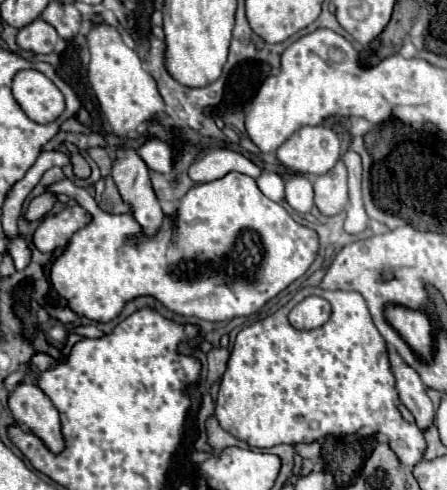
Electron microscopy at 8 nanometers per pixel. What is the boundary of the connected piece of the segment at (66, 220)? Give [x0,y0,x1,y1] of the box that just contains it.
[33,207,91,253]

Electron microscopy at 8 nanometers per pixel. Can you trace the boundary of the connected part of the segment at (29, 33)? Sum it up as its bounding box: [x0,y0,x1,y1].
[17,19,59,53]

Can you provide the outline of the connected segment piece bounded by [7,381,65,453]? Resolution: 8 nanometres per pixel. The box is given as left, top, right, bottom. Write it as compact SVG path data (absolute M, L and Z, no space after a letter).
M21 381L17 389L9 393L7 405L15 421L29 427L37 437L41 437L53 453L63 451L65 443L59 431L59 413L35 383Z

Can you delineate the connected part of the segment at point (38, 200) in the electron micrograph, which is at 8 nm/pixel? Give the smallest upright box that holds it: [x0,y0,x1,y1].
[27,191,57,219]

